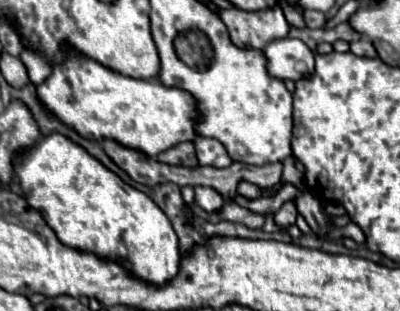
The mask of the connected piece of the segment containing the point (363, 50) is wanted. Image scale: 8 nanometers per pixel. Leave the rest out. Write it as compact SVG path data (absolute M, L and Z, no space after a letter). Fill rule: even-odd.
M360 39L360 41L350 43L350 51L352 51L354 55L360 55L360 57L370 57L370 59L376 59L376 57L378 57L374 45L372 45L368 39Z

